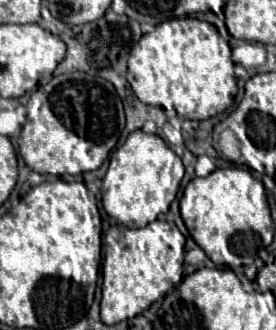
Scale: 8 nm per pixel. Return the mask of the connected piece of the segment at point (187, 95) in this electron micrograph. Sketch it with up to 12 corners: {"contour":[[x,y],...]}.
{"contour":[[197,18],[133,46],[127,82],[149,106],[207,120],[237,94],[231,47]]}

